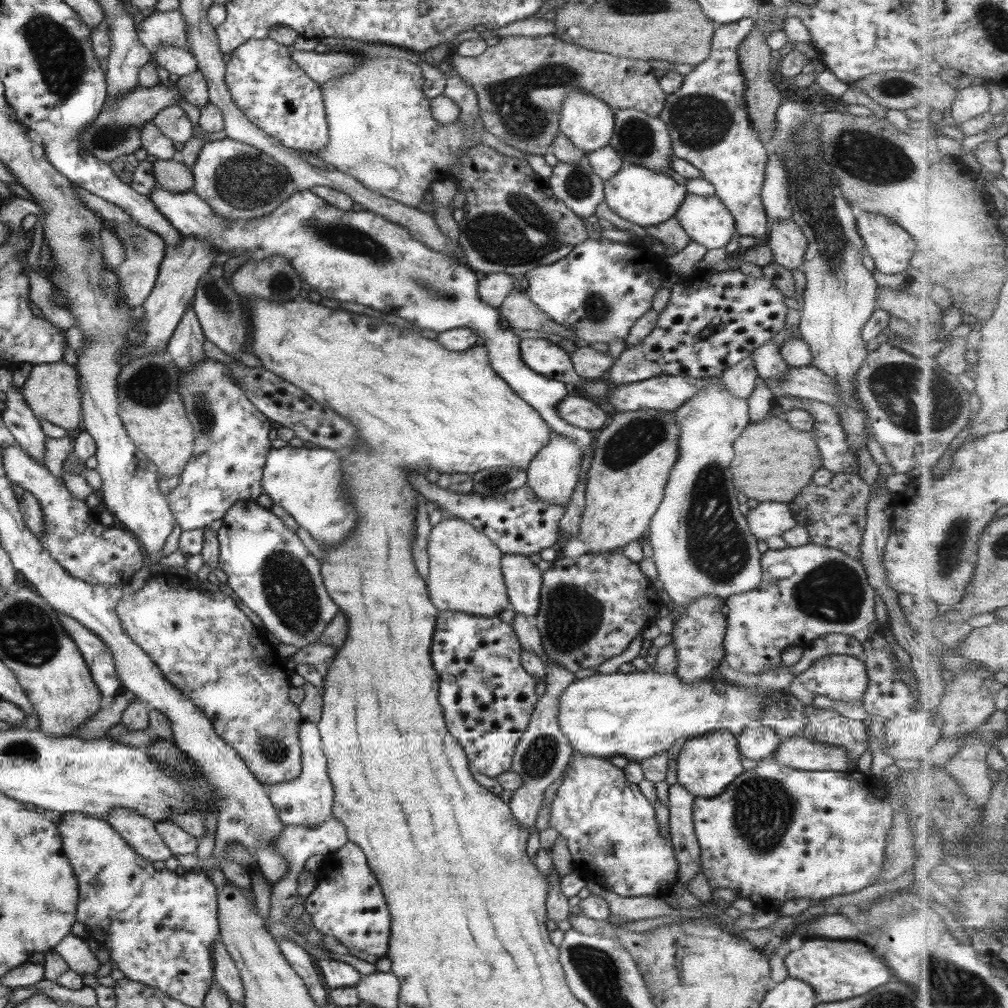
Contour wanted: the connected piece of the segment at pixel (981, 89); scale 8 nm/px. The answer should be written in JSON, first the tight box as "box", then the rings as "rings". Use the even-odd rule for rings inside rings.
{"box":[949,82,991,129],"rings":[[[985,82],[981,85],[971,84],[961,88],[955,102],[952,104],[949,128],[952,129],[961,122],[967,122],[975,116],[990,112],[991,103],[990,90],[985,86]]]}

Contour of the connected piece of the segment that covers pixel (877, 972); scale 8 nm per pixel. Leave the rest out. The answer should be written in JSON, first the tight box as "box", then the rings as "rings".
{"box":[783,938,891,1003],"rings":[[[807,938],[798,950],[789,952],[783,961],[787,976],[808,984],[815,993],[817,1003],[861,996],[885,984],[891,974],[883,960],[877,954],[873,956],[863,944],[843,940]]]}

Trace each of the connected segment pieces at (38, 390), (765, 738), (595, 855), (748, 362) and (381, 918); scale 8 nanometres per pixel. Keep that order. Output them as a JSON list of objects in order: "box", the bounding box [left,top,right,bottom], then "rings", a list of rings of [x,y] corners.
[{"box":[22,362,81,431],"rings":[[[63,362],[32,366],[27,380],[22,385],[23,400],[33,415],[65,431],[79,426],[81,403],[79,403],[78,379],[75,370]]]},{"box":[736,720,780,762],"rings":[[[758,720],[746,724],[736,736],[740,756],[757,762],[769,758],[780,741],[772,728],[759,724]]]},{"box":[547,755,676,898],"rings":[[[571,755],[564,768],[565,772],[560,786],[555,791],[555,797],[551,801],[549,810],[549,822],[547,827],[557,831],[557,835],[565,840],[569,854],[571,855],[571,864],[573,872],[579,874],[581,879],[595,884],[603,884],[611,893],[622,896],[623,898],[633,898],[636,896],[662,896],[671,886],[676,884],[676,861],[673,859],[673,847],[669,843],[669,834],[667,838],[660,836],[658,825],[655,821],[653,807],[649,801],[641,794],[638,785],[627,782],[622,769],[611,765],[608,759],[601,759],[594,756]]]},{"box":[720,356,757,402],"rings":[[[746,356],[738,364],[725,368],[720,378],[725,391],[731,397],[746,402],[754,389],[753,382],[757,378],[753,359],[751,359],[751,356]]]},{"box":[302,842,390,964],"rings":[[[347,842],[336,852],[331,852],[322,858],[323,876],[316,881],[315,888],[309,892],[302,902],[304,912],[310,916],[312,927],[320,934],[333,936],[339,944],[355,958],[375,964],[377,960],[386,957],[390,937],[390,914],[375,876],[368,868],[363,852],[357,845]]]}]

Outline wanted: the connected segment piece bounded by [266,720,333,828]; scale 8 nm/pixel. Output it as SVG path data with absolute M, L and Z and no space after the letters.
M303 720L298 726L298 739L300 773L293 780L266 786L267 795L281 825L313 828L313 826L319 826L321 822L325 822L332 815L332 784L328 779L326 758L316 724Z

